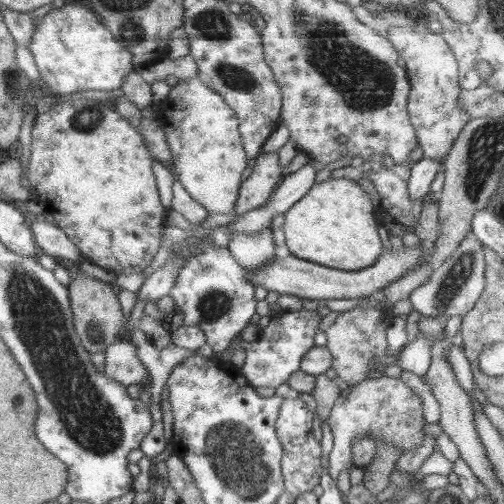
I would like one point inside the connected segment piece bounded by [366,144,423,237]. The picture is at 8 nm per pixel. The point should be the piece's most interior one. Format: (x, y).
(391, 183)

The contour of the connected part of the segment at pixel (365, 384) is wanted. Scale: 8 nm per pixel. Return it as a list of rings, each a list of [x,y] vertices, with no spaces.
[[[374,375],[357,385],[346,389],[346,392],[335,401],[328,418],[334,436],[333,447],[329,454],[329,475],[335,481],[344,470],[350,470],[355,466],[353,440],[361,434],[369,432],[376,443],[383,440],[402,450],[402,453],[417,446],[422,448],[421,444],[427,438],[422,431],[425,424],[422,400],[400,377]]]

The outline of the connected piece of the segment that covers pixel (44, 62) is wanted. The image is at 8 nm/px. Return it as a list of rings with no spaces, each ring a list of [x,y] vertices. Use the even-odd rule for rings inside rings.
[[[67,3],[62,8],[51,9],[47,15],[34,20],[35,31],[31,36],[30,52],[33,63],[39,68],[40,79],[45,82],[48,90],[74,97],[82,90],[116,90],[121,88],[122,81],[130,71],[134,71],[134,57],[128,47],[123,47],[114,40],[110,29],[101,23],[99,16],[89,6]]]

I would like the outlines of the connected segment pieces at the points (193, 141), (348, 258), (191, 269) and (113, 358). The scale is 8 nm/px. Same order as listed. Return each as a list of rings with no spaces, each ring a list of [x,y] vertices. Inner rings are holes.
[[[197,76],[179,80],[163,101],[154,104],[154,109],[173,156],[169,167],[176,180],[209,213],[232,212],[242,182],[240,176],[249,159],[244,152],[234,110]]]
[[[344,177],[314,183],[310,190],[284,213],[282,226],[290,253],[327,268],[346,271],[374,265],[385,246],[378,235],[374,219],[376,209],[370,195],[358,182]]]
[[[202,245],[199,250],[188,257],[176,275],[170,294],[176,303],[174,311],[182,314],[182,326],[200,328],[217,358],[231,362],[231,344],[240,338],[240,332],[251,324],[256,313],[255,288],[246,280],[246,270],[230,255],[228,247]]]
[[[121,338],[111,344],[103,352],[105,354],[105,366],[102,372],[110,379],[120,382],[128,388],[136,383],[146,384],[150,381],[150,375],[136,355],[136,347],[127,340]]]

